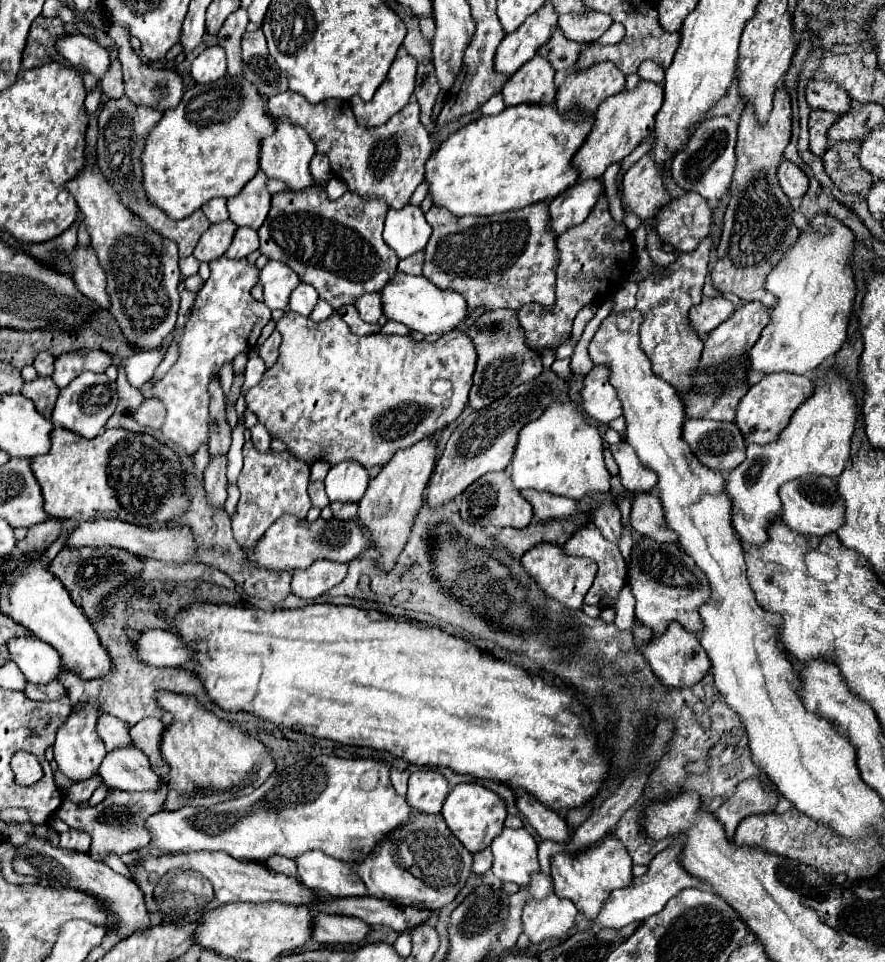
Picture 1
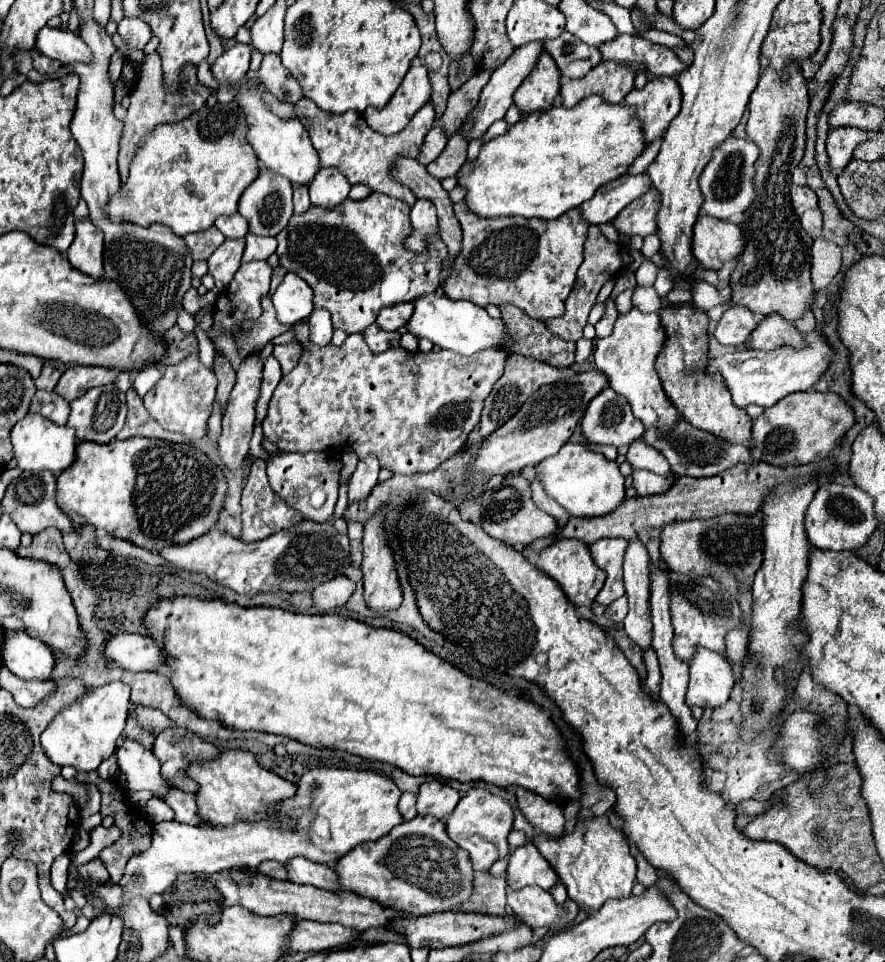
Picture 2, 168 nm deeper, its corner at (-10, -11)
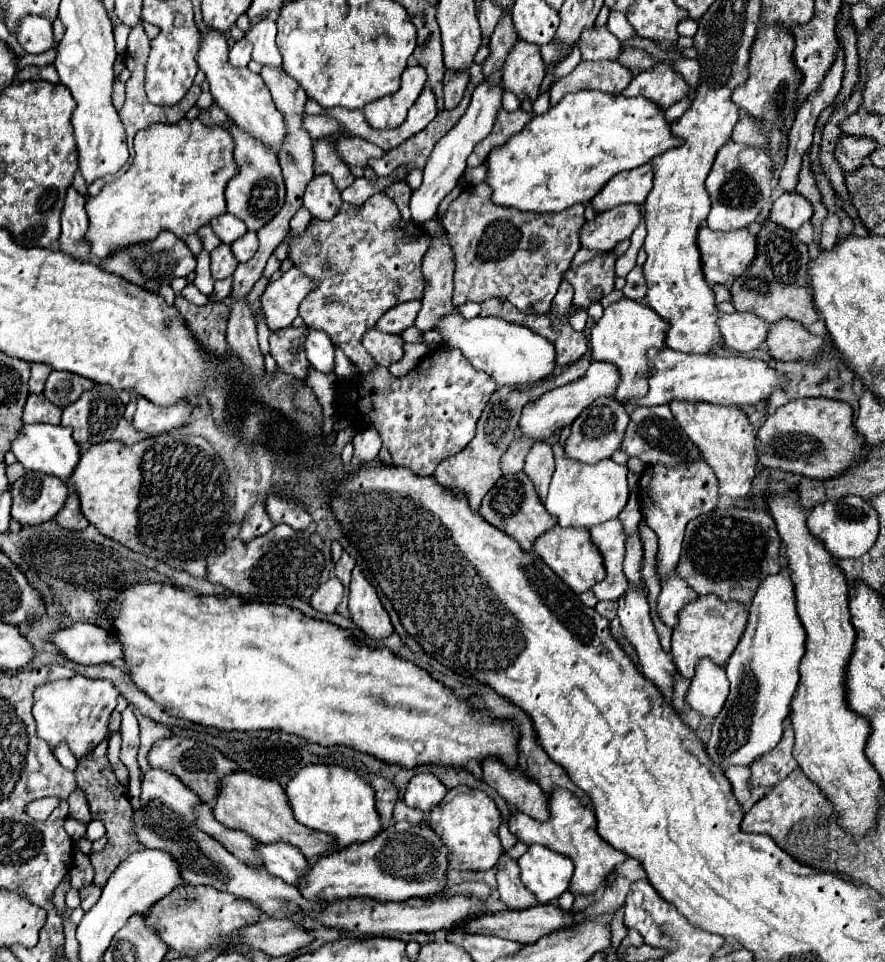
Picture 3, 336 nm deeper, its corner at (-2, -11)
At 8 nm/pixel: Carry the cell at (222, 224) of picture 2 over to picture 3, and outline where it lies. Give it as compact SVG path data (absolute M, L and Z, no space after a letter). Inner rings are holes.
M233 214L217 216L215 220L211 220L211 226L213 226L213 232L219 236L219 240L227 244L233 244L237 238L241 238L247 232L245 224Z

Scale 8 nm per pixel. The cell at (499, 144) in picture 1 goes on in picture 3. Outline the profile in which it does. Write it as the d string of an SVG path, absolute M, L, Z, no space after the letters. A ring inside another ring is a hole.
M581 90L563 96L563 100L557 106L551 106L541 116L533 116L521 132L513 134L503 146L493 148L485 162L485 182L491 188L493 204L503 208L517 208L523 212L563 212L573 204L589 202L595 196L589 204L593 206L595 214L601 214L629 202L643 204L653 180L651 164L645 162L679 144L681 140L673 138L669 132L669 124L665 122L663 110L657 108L651 100L625 98L621 94L611 96L597 90Z

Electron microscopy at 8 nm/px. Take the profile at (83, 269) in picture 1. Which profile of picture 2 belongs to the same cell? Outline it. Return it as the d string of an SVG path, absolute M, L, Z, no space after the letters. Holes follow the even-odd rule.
M89 218L75 220L75 240L67 250L69 262L83 274L103 276L103 232L91 224Z

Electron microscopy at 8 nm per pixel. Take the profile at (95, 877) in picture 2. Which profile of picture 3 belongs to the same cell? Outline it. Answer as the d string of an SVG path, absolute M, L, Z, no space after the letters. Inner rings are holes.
M89 884L89 886L85 886L85 888L79 890L79 896L81 896L81 908L87 912L99 900L101 888L95 886L95 884Z

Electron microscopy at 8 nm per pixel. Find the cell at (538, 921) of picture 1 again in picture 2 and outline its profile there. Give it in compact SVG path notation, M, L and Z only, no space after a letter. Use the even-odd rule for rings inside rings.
M507 886L507 904L513 908L515 916L531 928L561 928L569 924L579 912L579 906L573 900L567 900L565 906L557 906L549 892L535 886L523 890L513 890Z

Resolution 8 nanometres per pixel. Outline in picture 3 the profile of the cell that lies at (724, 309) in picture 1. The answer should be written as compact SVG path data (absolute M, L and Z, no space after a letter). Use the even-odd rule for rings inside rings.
M733 312L721 314L717 320L717 328L721 332L723 346L737 352L751 352L763 346L769 324L755 314Z

